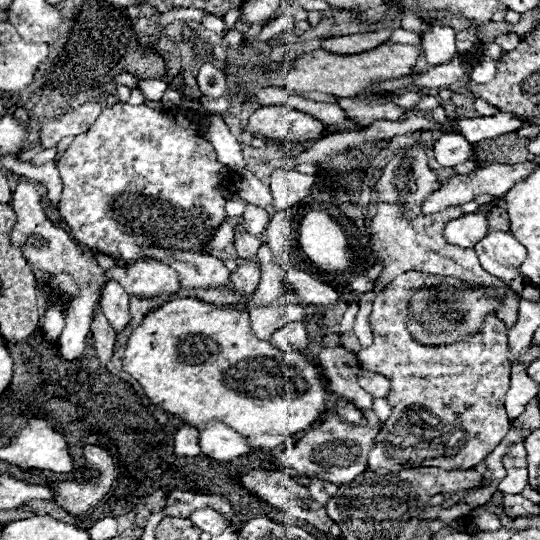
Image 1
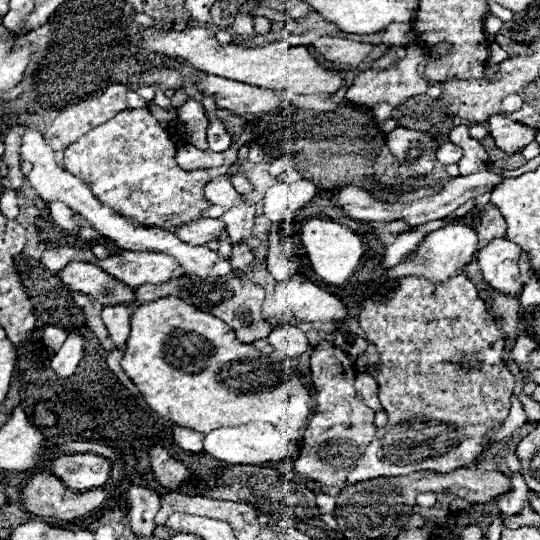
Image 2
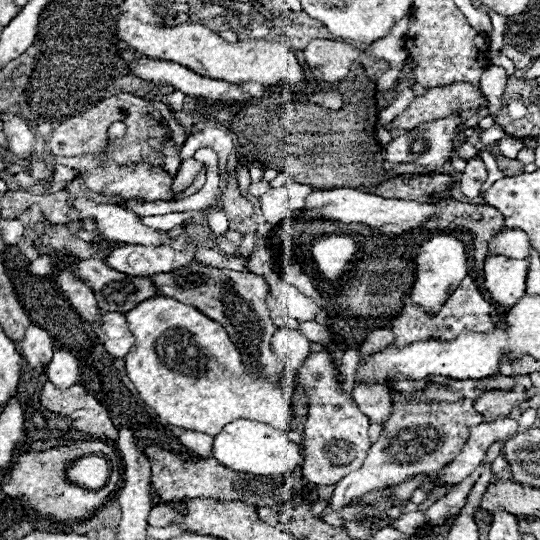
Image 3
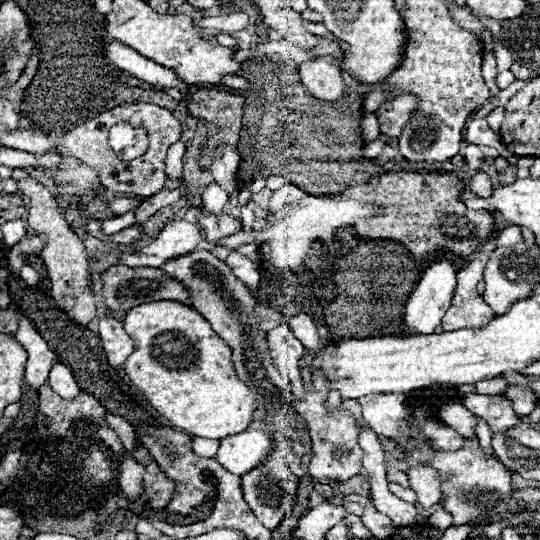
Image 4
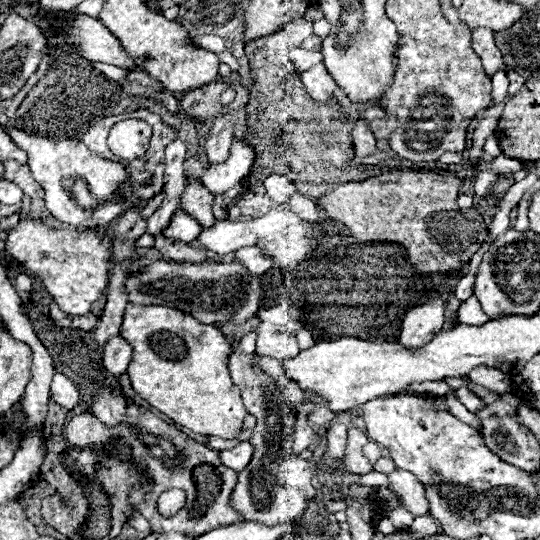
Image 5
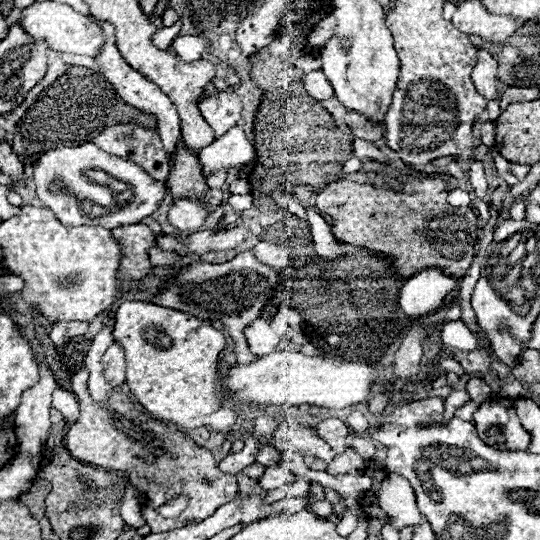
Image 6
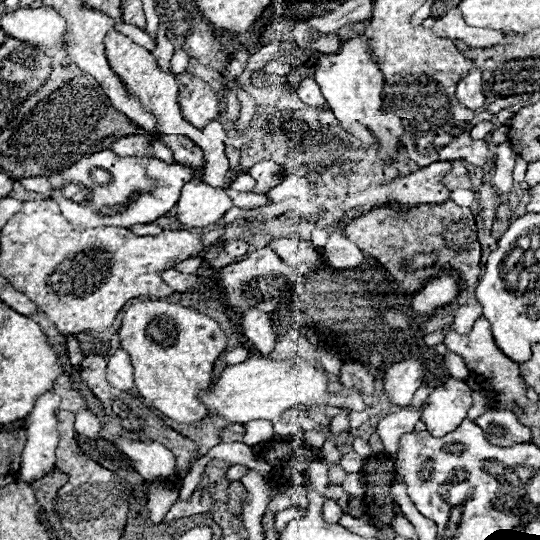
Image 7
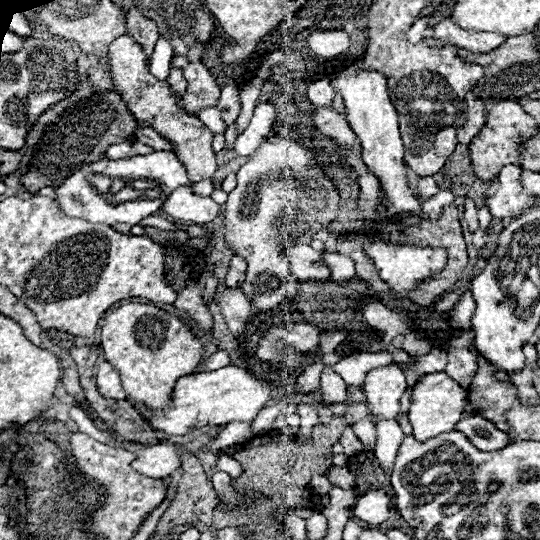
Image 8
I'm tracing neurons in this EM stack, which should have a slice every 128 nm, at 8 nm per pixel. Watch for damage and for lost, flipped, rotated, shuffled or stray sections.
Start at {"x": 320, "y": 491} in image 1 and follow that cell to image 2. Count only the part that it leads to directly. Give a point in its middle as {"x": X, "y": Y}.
{"x": 328, "y": 504}

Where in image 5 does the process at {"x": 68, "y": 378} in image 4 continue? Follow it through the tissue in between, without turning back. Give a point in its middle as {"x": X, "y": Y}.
{"x": 64, "y": 392}

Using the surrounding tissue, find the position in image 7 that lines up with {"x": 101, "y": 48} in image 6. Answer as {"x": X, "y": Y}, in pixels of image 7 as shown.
{"x": 91, "y": 49}

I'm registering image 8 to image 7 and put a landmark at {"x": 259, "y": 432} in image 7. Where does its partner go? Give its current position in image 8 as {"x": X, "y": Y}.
{"x": 249, "y": 433}

